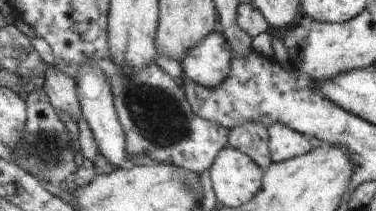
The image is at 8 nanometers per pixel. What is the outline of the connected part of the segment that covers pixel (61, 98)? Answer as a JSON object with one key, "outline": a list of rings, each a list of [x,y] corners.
{"outline":[[[48,66],[45,72],[45,95],[57,113],[64,112],[78,121],[82,109],[77,95],[75,81],[55,66]]]}

